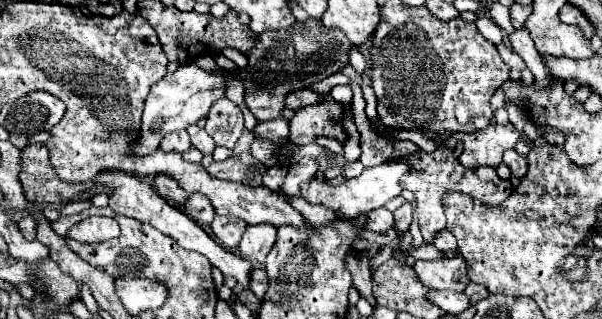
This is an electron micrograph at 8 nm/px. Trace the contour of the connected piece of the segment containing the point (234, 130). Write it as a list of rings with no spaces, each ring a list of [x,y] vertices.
[[[219,98],[207,114],[205,130],[211,134],[217,146],[231,150],[243,132],[243,112],[231,100]]]

